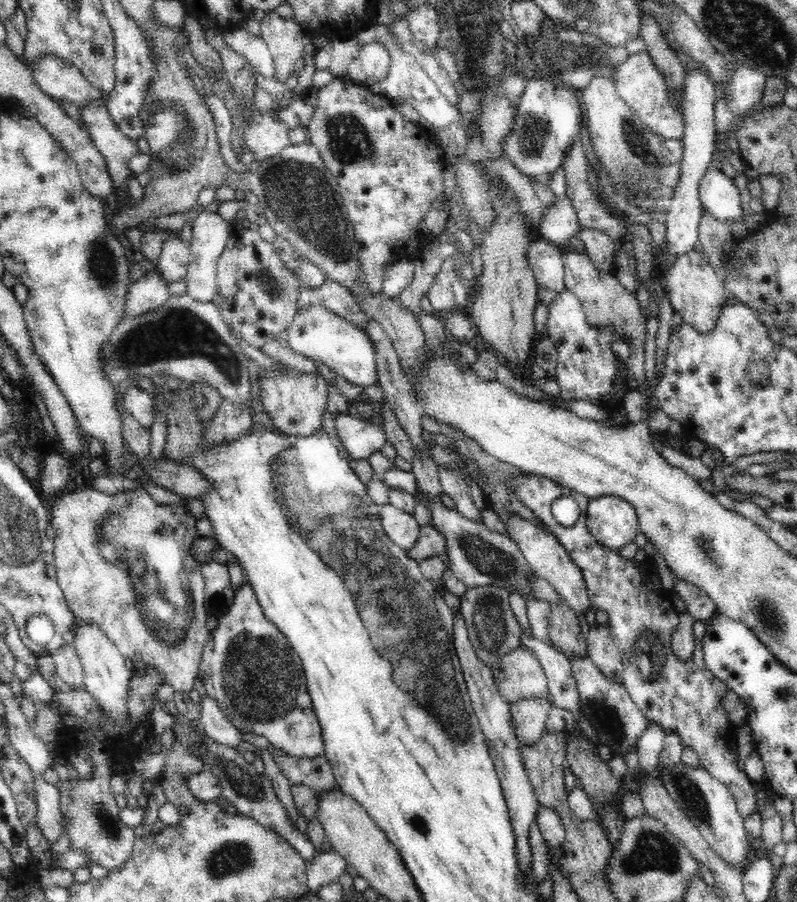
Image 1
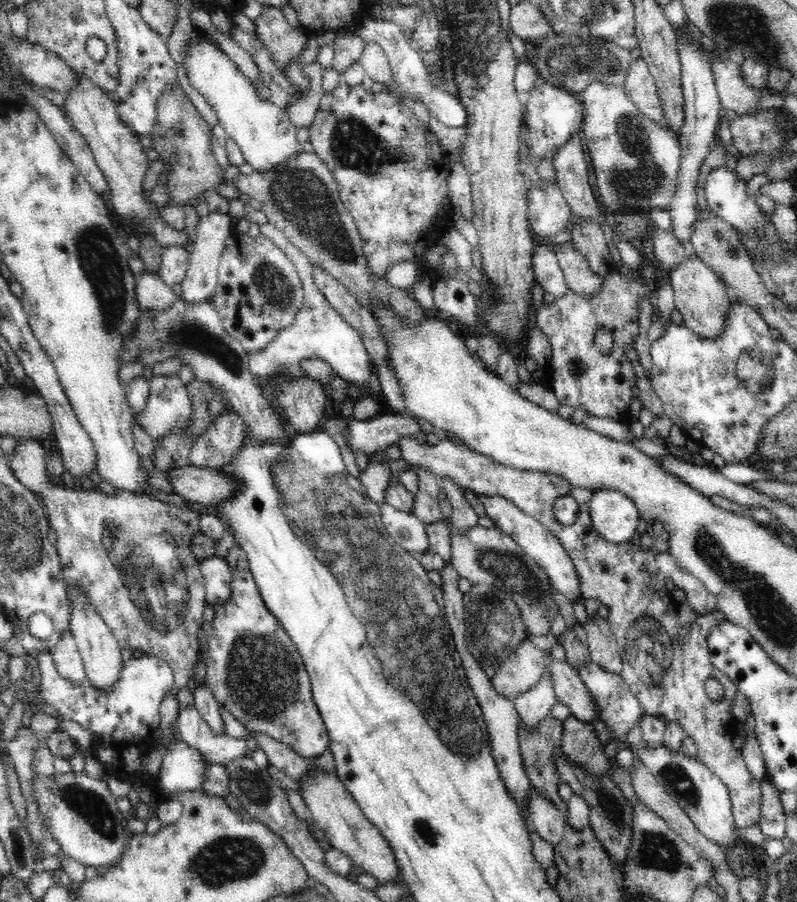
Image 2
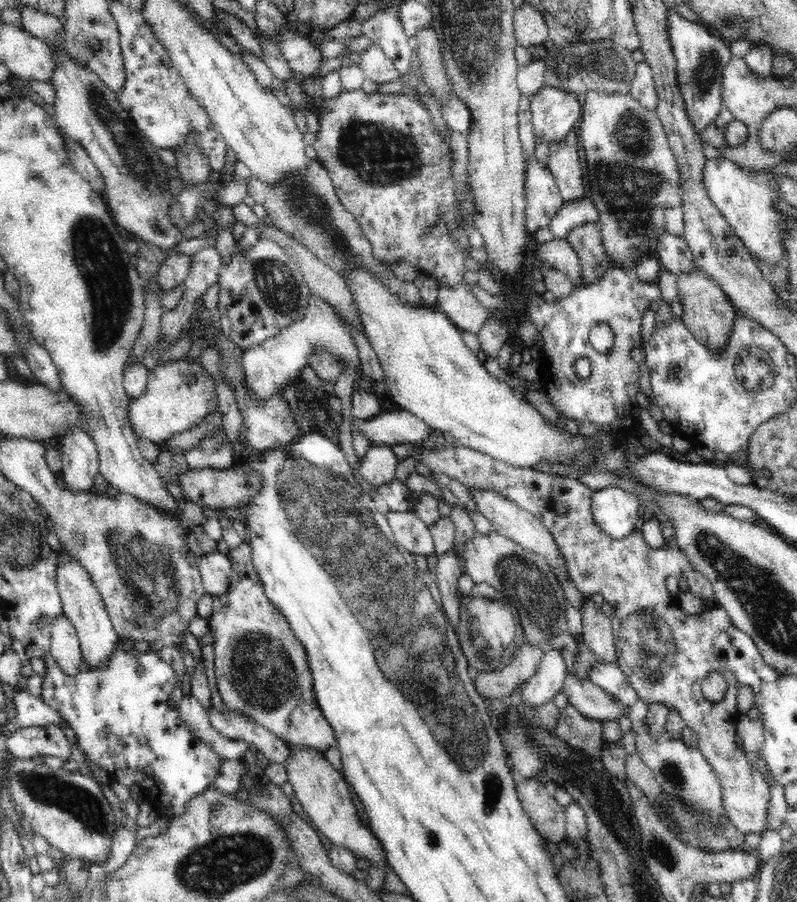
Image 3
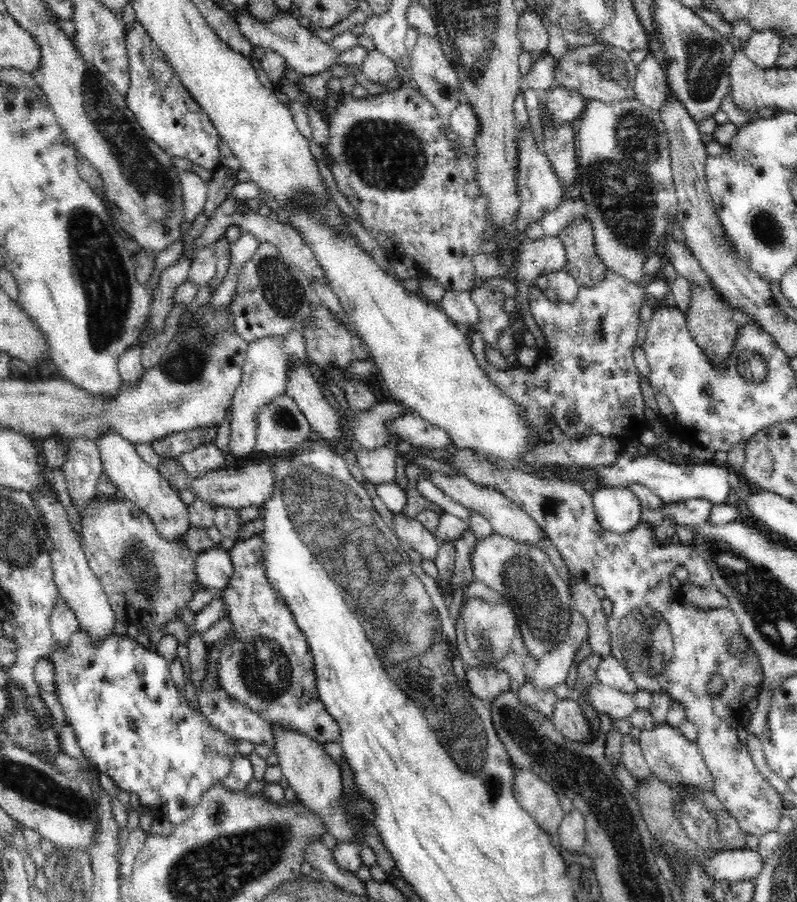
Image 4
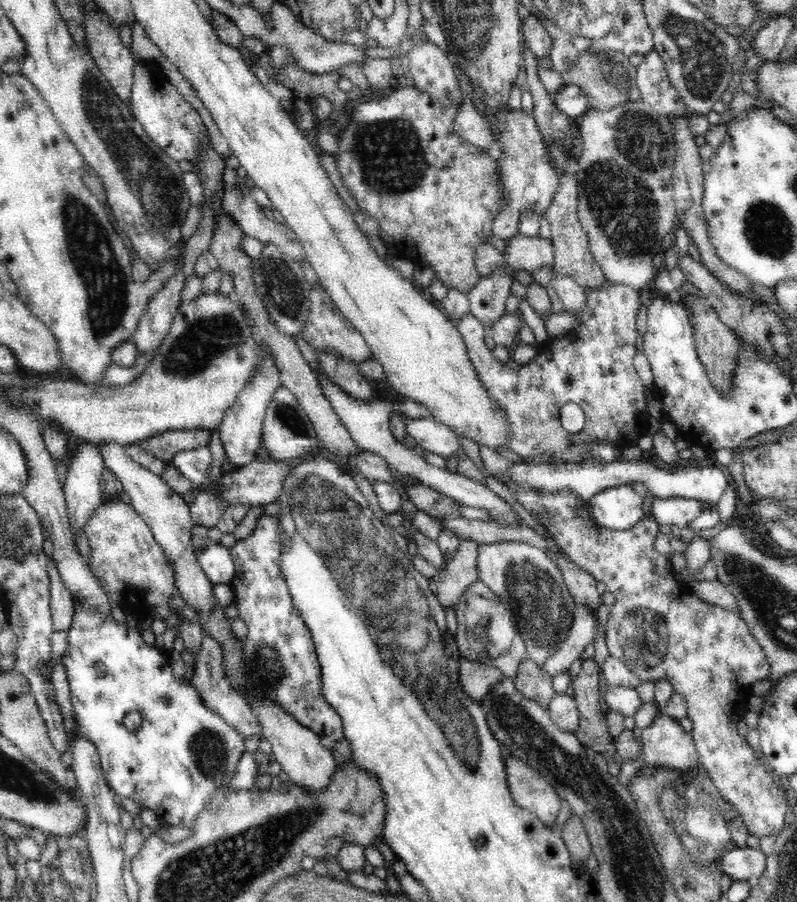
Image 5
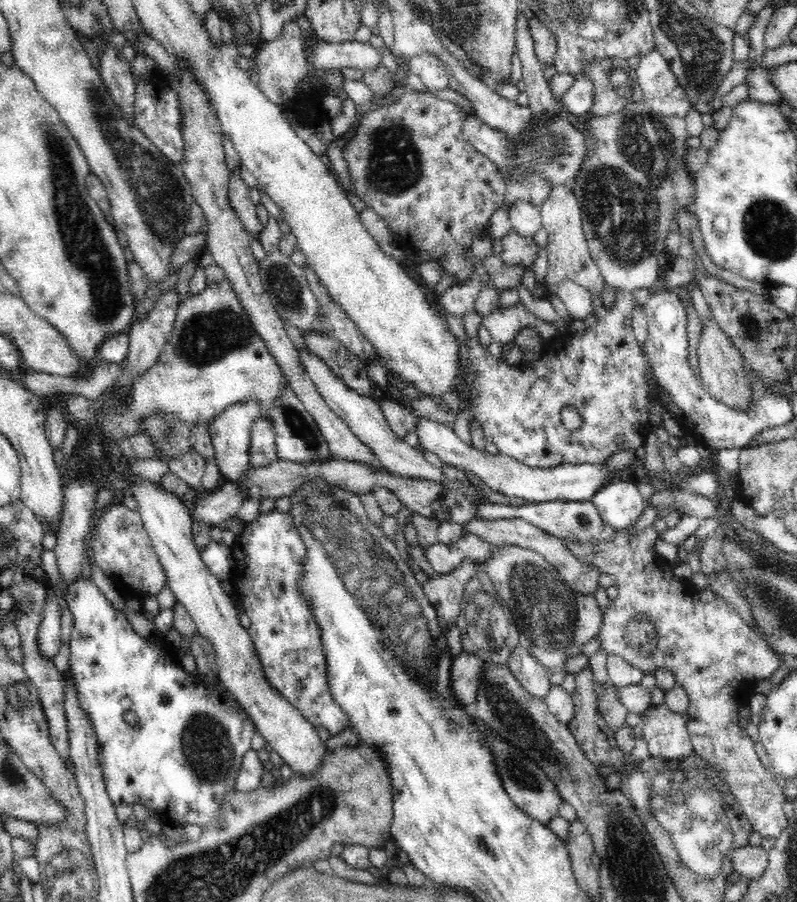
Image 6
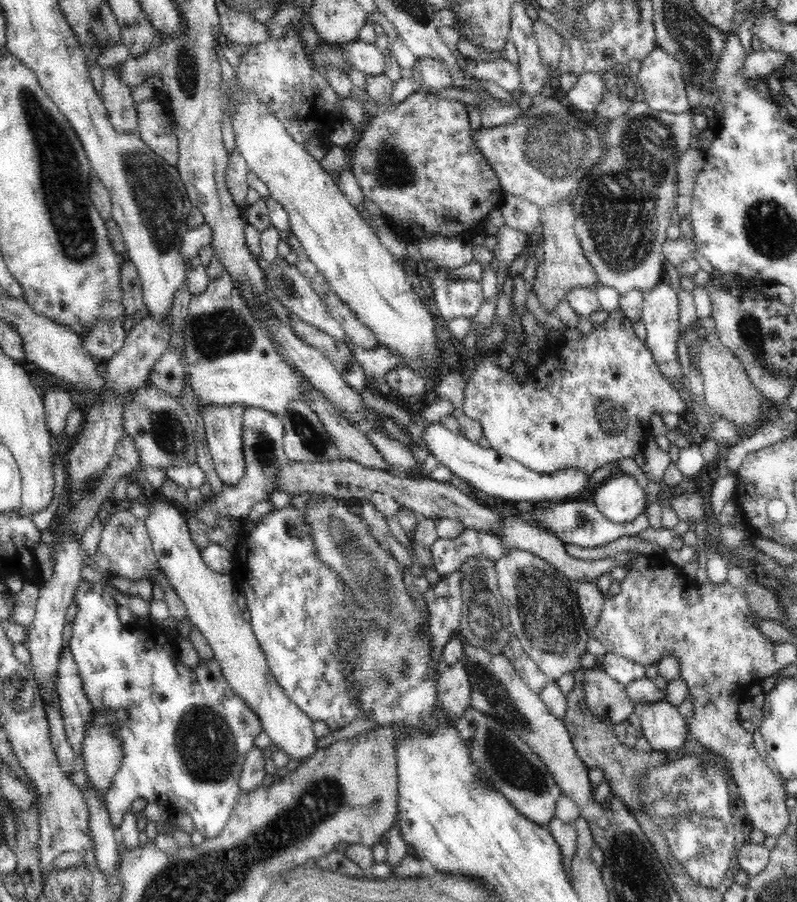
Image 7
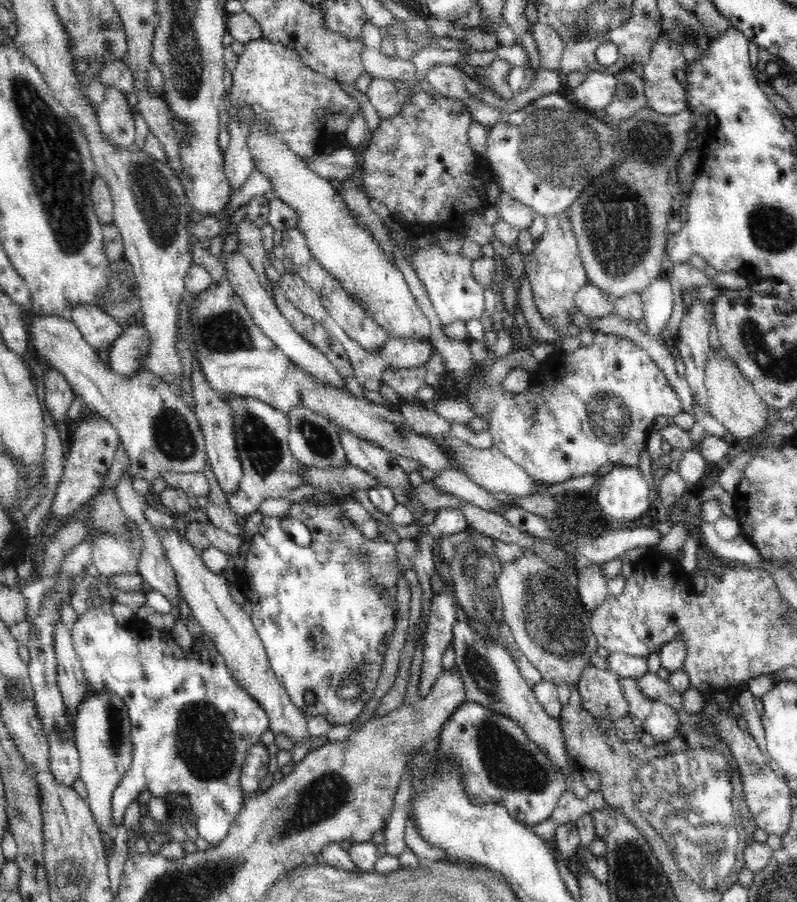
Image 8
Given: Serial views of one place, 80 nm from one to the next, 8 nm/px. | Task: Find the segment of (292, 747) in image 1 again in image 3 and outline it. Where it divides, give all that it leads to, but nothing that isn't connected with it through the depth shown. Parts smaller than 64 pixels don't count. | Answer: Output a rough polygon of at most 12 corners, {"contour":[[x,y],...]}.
{"contour":[[248,541],[207,619],[230,709],[323,753],[336,736]]}

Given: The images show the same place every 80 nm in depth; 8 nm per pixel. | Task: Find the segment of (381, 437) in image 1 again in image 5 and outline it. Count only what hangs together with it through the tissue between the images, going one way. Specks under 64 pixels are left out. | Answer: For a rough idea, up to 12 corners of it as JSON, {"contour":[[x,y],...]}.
{"contour":[[432,418],[407,419],[407,435],[429,454],[458,459],[463,446]]}

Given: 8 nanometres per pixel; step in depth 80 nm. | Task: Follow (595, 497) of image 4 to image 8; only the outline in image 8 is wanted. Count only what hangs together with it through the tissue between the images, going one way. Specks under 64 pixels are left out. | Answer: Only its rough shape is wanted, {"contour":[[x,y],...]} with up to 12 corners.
{"contour":[[616,466],[595,482],[603,517],[617,525],[651,508],[638,467]]}

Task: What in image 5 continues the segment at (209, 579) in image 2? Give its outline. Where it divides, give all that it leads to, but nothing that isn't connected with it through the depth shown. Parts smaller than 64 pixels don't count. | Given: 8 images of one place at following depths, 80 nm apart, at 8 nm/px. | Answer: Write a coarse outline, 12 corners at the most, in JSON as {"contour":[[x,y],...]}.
{"contour":[[211,542],[198,552],[198,563],[214,585],[235,575],[230,549]]}

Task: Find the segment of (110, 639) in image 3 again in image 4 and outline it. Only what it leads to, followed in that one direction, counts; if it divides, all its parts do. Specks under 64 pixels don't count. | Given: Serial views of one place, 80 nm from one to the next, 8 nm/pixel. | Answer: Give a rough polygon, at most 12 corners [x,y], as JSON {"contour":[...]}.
{"contour":[[54,489],[32,495],[53,579],[91,648],[115,616]]}

